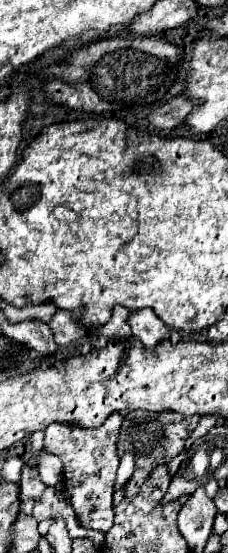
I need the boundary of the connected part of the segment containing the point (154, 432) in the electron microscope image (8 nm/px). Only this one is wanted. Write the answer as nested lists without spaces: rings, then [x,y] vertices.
[[[133,410],[129,414],[123,416],[123,426],[117,438],[117,454],[123,456],[127,452],[131,452],[135,456],[135,470],[133,476],[127,480],[127,484],[123,486],[123,498],[133,498],[135,494],[139,494],[141,484],[145,482],[147,474],[157,466],[157,464],[167,464],[169,460],[173,460],[175,456],[181,454],[181,450],[185,448],[185,442],[189,438],[189,434],[195,430],[195,426],[199,424],[199,416],[183,416],[179,412],[145,412],[145,410]]]

